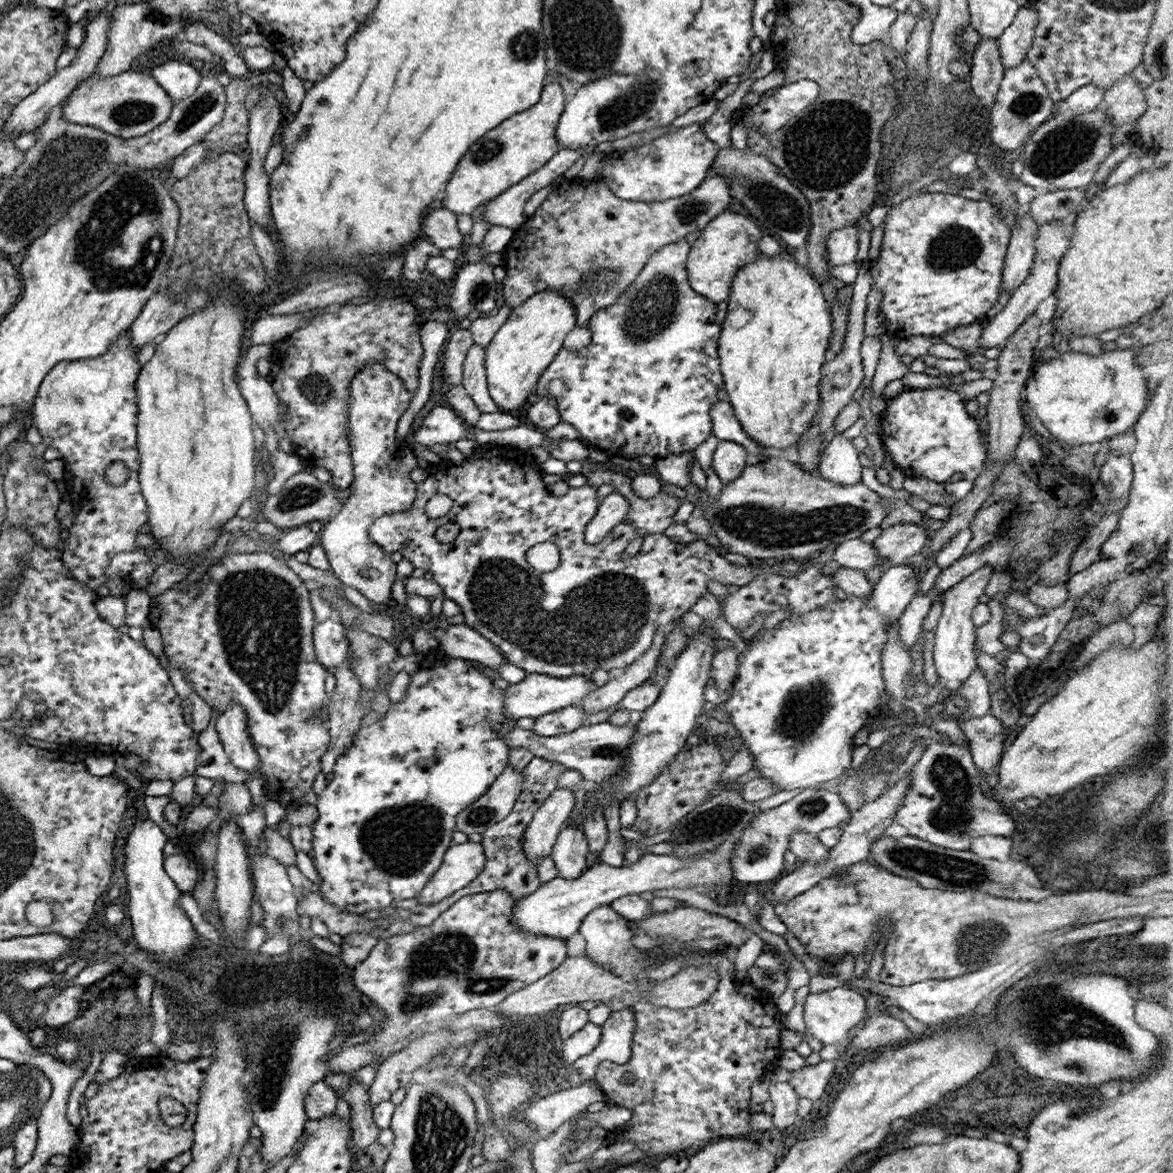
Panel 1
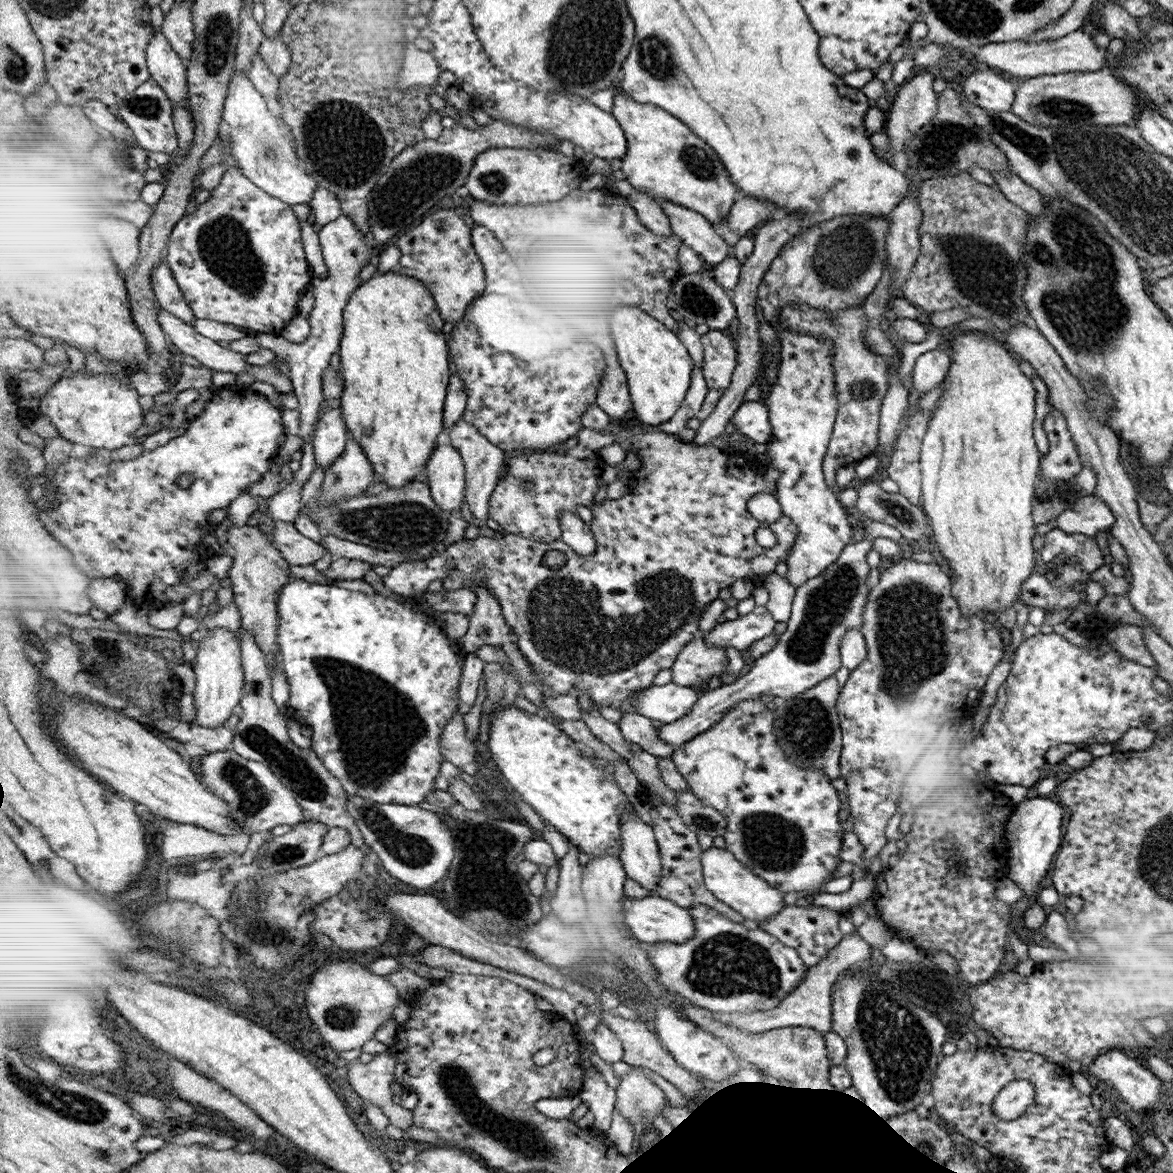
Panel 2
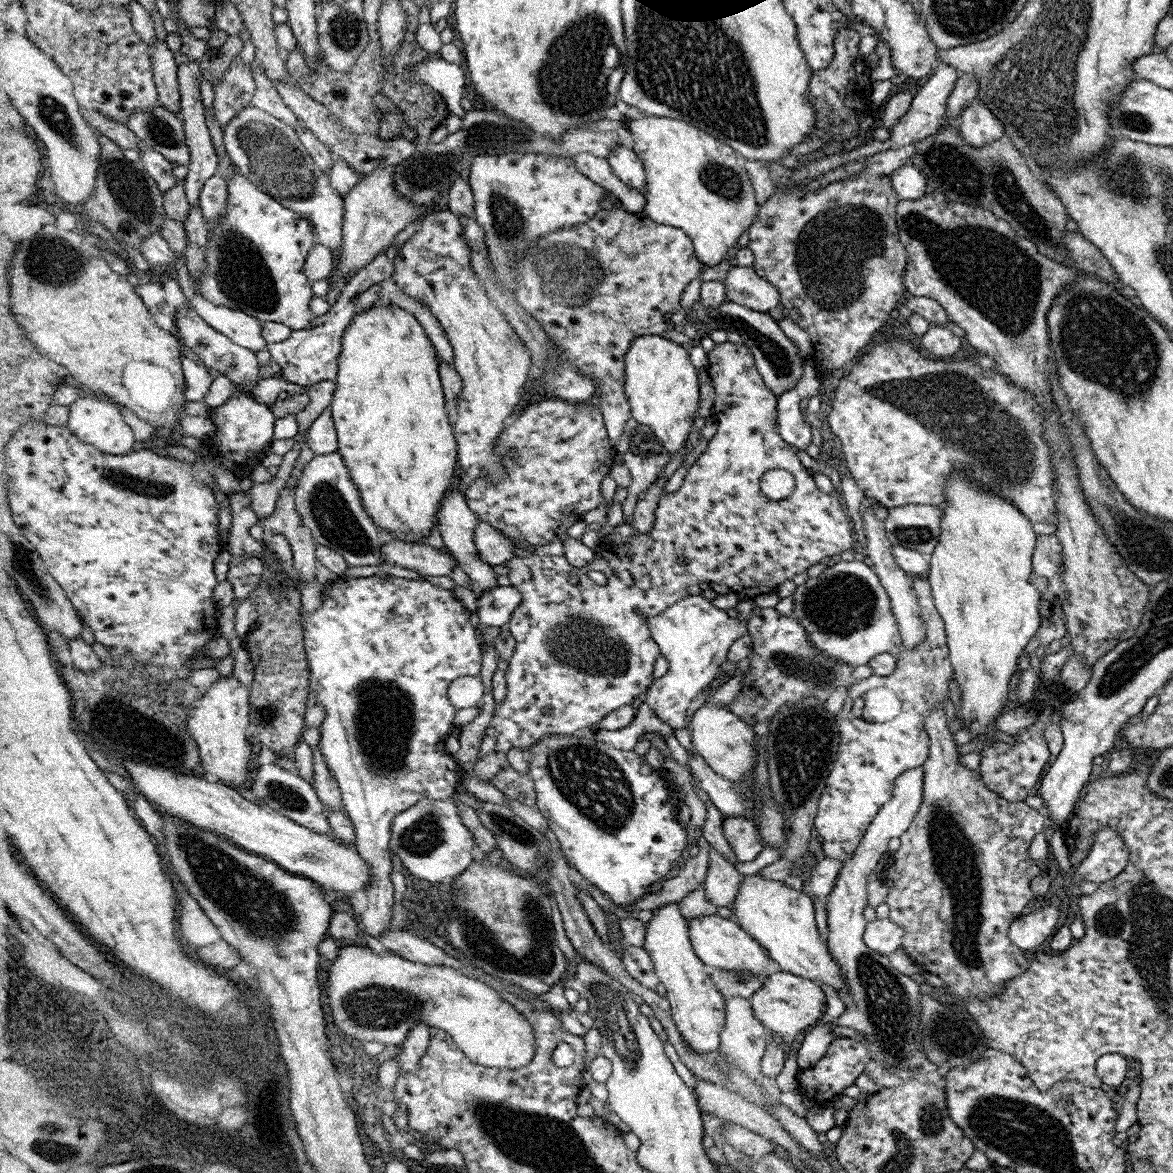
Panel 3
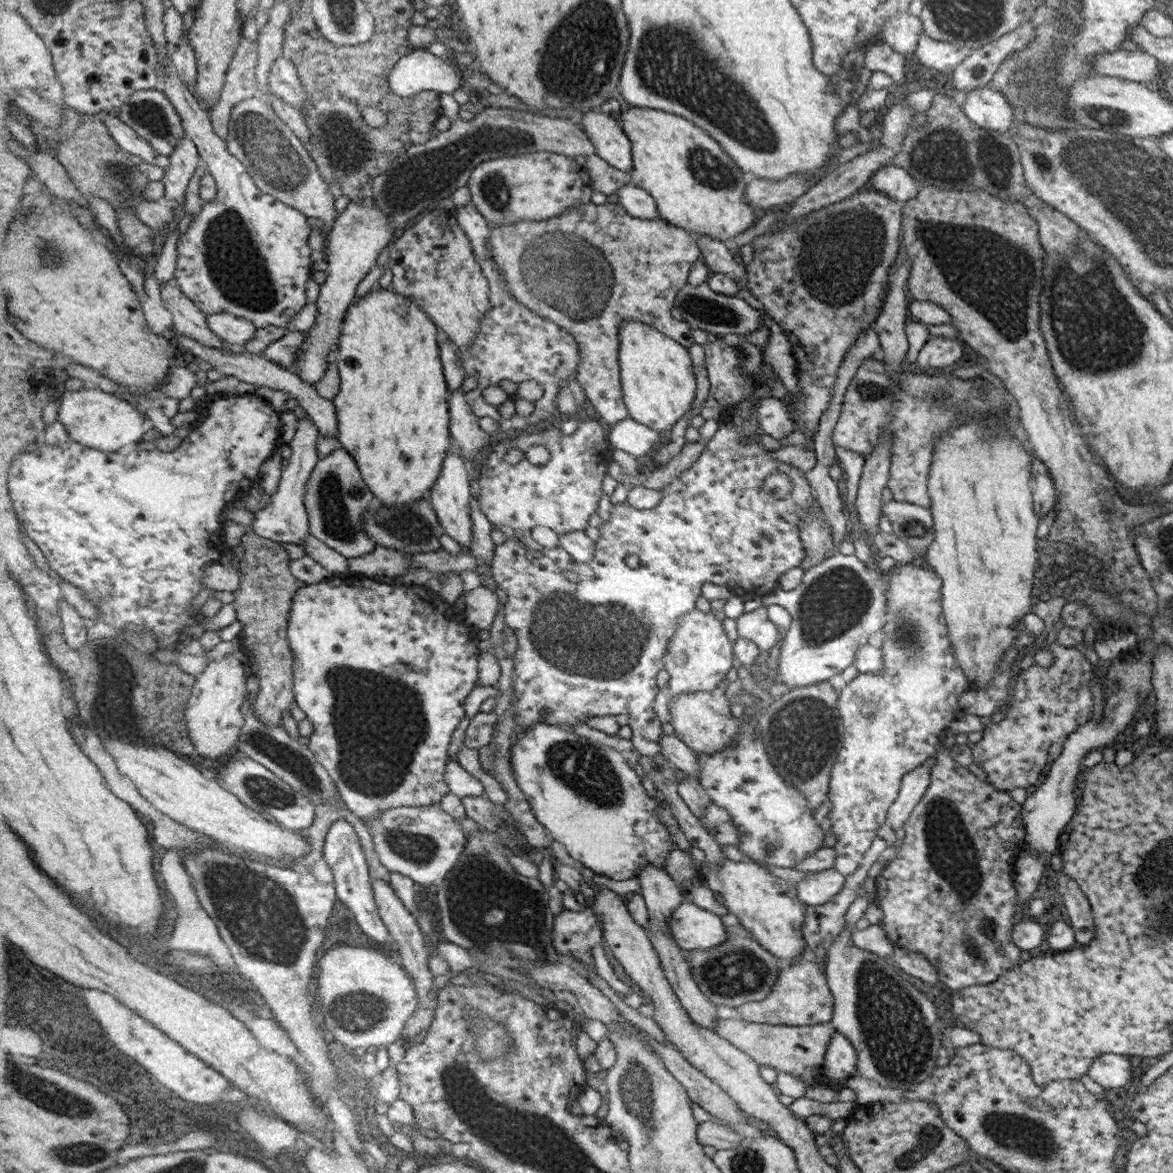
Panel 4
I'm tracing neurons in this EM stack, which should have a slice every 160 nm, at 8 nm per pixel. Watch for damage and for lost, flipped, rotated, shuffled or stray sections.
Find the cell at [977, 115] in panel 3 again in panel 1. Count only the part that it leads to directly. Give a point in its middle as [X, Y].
[177, 80]

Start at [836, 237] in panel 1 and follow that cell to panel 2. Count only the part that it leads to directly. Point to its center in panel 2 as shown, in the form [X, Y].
[345, 247]

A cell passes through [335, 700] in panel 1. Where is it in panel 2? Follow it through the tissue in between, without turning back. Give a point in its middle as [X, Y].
[809, 728]

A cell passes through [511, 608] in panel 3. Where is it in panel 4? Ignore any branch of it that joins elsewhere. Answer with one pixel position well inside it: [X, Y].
[482, 606]

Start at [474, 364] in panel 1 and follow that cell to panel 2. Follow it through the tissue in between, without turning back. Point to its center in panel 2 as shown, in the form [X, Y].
[693, 402]

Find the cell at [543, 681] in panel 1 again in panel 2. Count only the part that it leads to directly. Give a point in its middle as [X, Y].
[666, 704]

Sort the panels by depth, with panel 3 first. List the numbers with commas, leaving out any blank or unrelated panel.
3, 4, 2, 1

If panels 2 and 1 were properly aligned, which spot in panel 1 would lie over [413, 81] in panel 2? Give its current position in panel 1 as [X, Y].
[759, 81]

